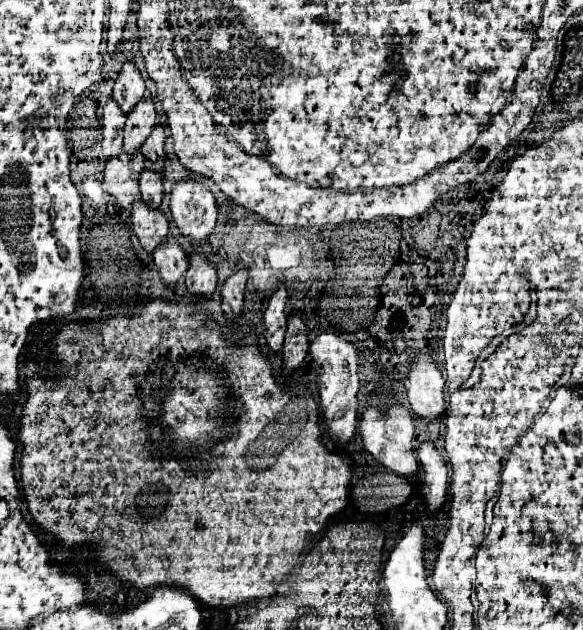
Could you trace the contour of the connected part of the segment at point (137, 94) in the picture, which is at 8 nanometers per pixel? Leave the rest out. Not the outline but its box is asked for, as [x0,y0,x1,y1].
[114,61,144,113]

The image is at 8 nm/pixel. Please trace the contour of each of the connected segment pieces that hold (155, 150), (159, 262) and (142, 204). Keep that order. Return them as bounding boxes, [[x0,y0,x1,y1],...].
[[140,125,166,171],[152,235,188,285],[132,199,168,253]]

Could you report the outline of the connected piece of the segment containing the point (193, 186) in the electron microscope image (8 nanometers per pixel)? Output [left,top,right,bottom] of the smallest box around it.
[170,179,216,241]

